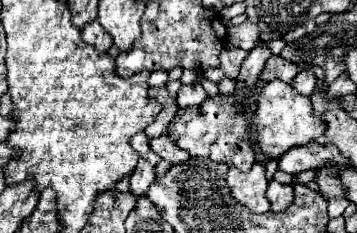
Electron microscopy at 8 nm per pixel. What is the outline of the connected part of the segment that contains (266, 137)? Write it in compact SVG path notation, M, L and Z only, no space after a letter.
M270 81L258 95L258 109L254 113L254 123L258 131L258 145L268 157L280 157L290 147L300 147L316 141L326 131L326 121L314 115L310 97L300 95L292 85L284 81Z

